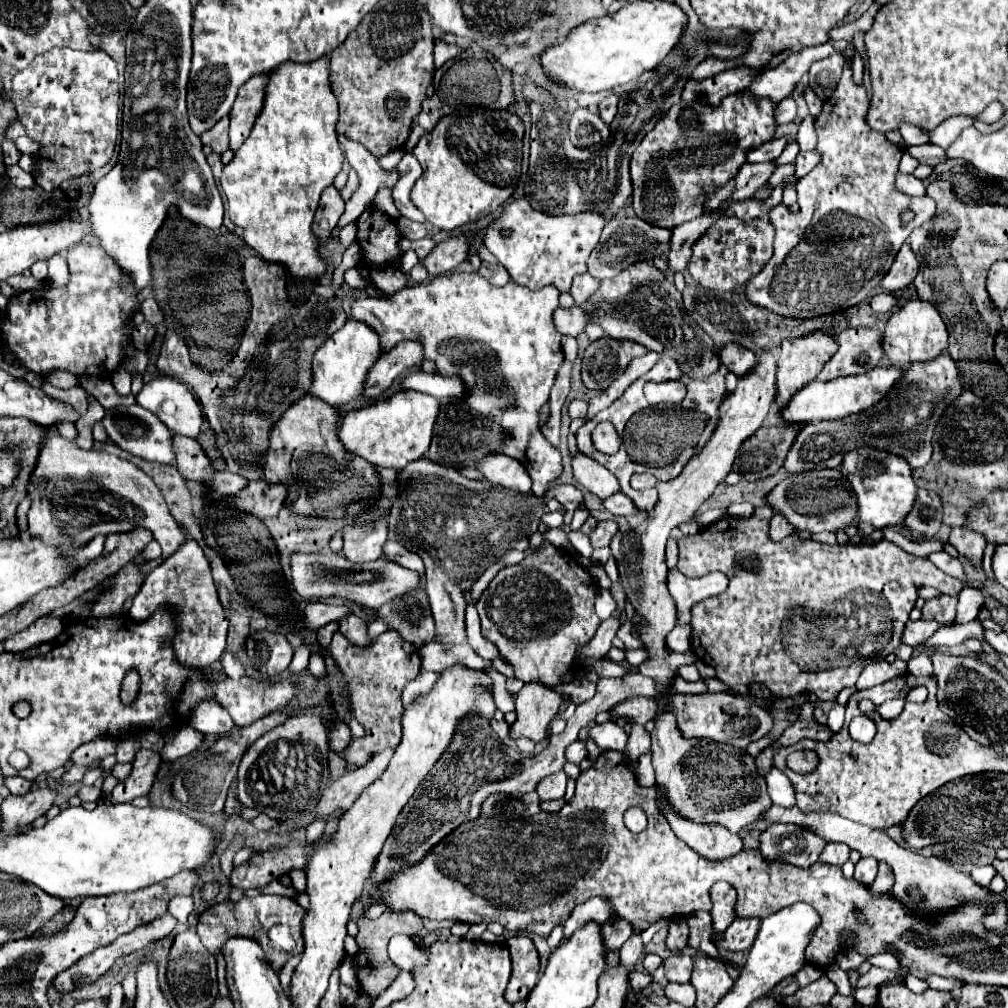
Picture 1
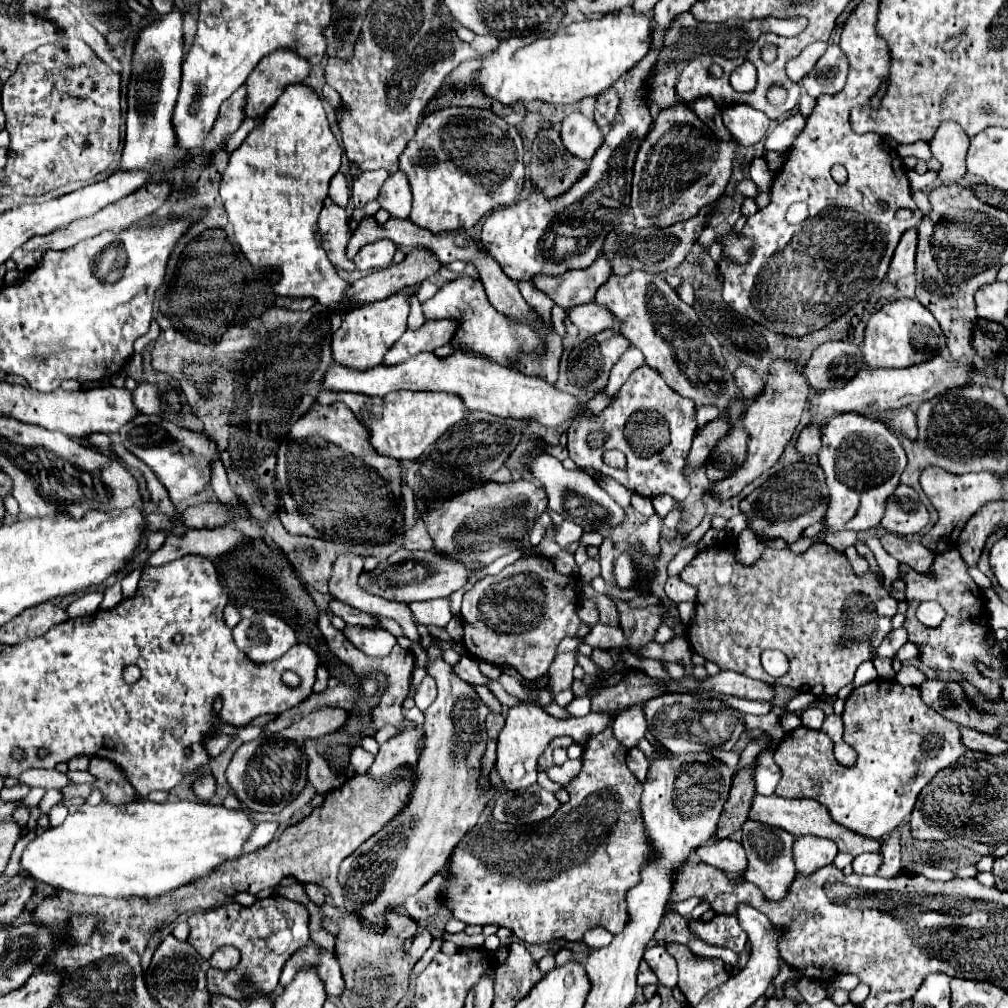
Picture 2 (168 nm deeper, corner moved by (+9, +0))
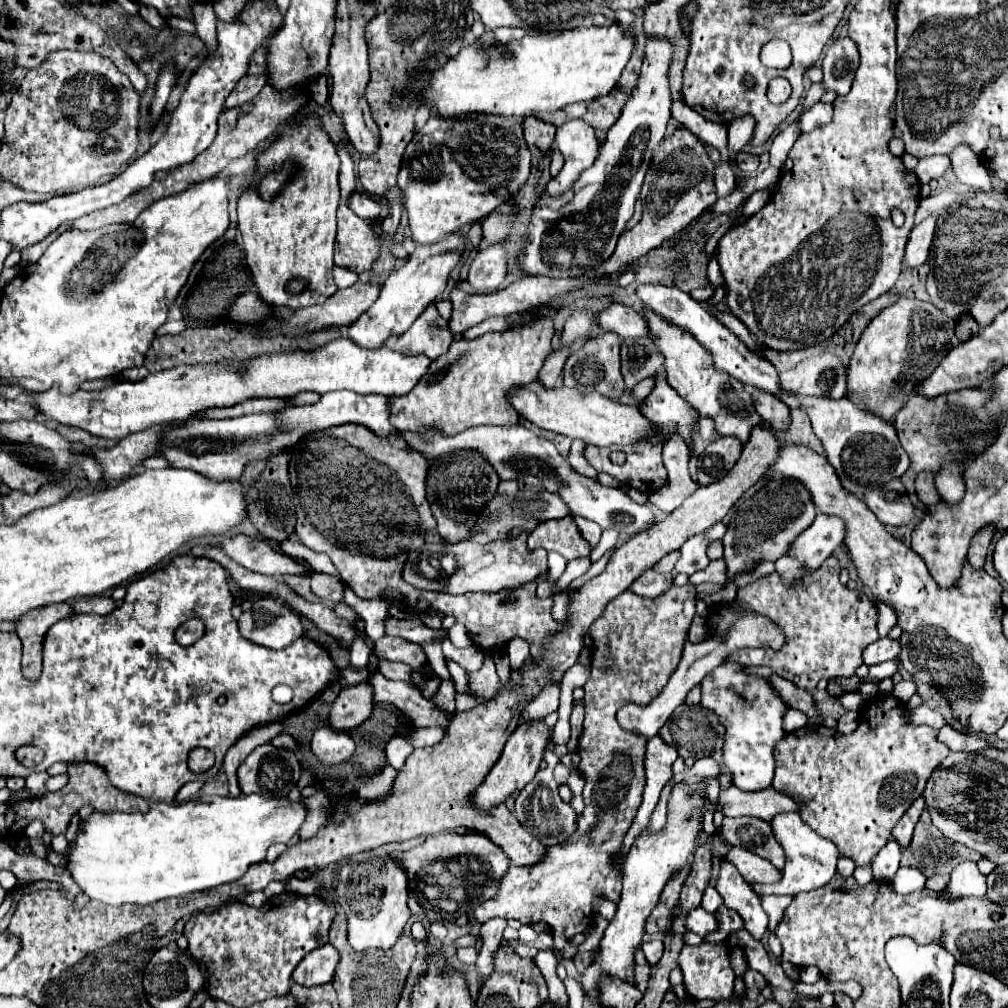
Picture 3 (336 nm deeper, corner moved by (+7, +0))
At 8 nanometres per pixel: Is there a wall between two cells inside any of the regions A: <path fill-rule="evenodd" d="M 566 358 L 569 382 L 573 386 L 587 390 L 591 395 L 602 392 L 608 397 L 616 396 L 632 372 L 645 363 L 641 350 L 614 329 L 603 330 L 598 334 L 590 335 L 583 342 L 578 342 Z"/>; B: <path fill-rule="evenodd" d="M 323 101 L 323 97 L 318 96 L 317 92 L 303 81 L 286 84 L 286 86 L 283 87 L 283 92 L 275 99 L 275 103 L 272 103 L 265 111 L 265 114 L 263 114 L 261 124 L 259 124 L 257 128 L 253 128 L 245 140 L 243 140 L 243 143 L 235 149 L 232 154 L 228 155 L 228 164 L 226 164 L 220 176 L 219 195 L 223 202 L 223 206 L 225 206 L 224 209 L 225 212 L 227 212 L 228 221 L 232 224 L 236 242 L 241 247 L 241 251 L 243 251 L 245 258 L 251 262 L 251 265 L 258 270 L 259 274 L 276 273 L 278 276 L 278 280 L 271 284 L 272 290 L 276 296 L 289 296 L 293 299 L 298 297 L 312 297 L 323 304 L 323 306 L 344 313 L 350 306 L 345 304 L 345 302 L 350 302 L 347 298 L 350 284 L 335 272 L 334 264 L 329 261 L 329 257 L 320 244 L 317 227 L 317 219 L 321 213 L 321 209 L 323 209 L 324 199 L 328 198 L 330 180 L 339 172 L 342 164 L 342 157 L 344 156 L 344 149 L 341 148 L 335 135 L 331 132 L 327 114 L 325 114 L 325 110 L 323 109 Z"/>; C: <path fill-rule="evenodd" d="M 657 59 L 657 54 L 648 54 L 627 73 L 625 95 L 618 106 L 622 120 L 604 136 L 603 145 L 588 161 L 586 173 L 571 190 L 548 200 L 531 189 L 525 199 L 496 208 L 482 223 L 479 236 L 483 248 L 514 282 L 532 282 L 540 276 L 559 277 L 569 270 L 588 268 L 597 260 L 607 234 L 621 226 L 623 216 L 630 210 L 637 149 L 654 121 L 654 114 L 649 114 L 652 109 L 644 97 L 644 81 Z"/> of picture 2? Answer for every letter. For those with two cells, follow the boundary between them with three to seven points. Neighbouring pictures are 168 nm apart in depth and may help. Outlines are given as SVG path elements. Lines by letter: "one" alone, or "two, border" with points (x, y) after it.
A: two, border (631, 344), (613, 364), (602, 391)
B: one
C: one

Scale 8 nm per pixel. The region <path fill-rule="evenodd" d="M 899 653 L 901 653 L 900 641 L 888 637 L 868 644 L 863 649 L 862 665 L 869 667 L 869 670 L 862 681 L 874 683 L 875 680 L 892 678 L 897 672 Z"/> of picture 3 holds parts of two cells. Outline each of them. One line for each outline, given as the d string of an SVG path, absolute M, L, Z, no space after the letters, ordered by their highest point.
M888 637L880 638L880 640L868 644L863 649L862 665L871 667L887 662L888 660L898 659L899 653L901 653L900 641L891 640Z
M898 659L888 660L882 664L876 664L876 666L869 667L867 674L863 676L863 682L872 682L875 680L882 681L884 678L892 678L892 676L897 672Z

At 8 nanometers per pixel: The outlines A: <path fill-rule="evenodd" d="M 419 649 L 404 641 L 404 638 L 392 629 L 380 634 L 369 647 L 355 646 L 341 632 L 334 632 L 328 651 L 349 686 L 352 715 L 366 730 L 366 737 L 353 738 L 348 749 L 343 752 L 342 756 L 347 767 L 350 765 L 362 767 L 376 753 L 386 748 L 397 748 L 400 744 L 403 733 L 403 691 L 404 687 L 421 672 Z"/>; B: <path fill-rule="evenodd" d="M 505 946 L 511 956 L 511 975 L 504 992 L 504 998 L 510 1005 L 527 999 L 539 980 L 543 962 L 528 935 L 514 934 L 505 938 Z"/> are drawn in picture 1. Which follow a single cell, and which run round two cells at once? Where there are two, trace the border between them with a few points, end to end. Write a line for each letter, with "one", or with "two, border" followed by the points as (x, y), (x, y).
A: one
B: one

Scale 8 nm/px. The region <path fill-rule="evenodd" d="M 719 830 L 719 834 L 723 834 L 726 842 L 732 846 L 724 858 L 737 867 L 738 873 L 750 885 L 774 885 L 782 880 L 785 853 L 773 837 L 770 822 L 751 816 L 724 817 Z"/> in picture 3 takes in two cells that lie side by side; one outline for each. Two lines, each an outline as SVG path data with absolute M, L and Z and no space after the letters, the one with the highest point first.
M751 816L724 817L719 830L732 847L766 858L779 870L785 866L784 850L773 837L770 822Z
M732 847L724 858L737 867L738 873L750 885L774 885L783 878L783 871L772 862L752 854L749 850Z

